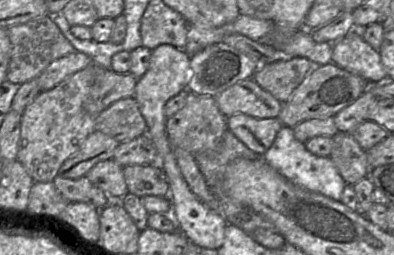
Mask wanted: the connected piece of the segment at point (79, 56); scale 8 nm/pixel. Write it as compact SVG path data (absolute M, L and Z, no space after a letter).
M82 52L71 53L53 61L37 77L40 89L47 91L54 88L66 77L83 70L91 63L92 59Z

